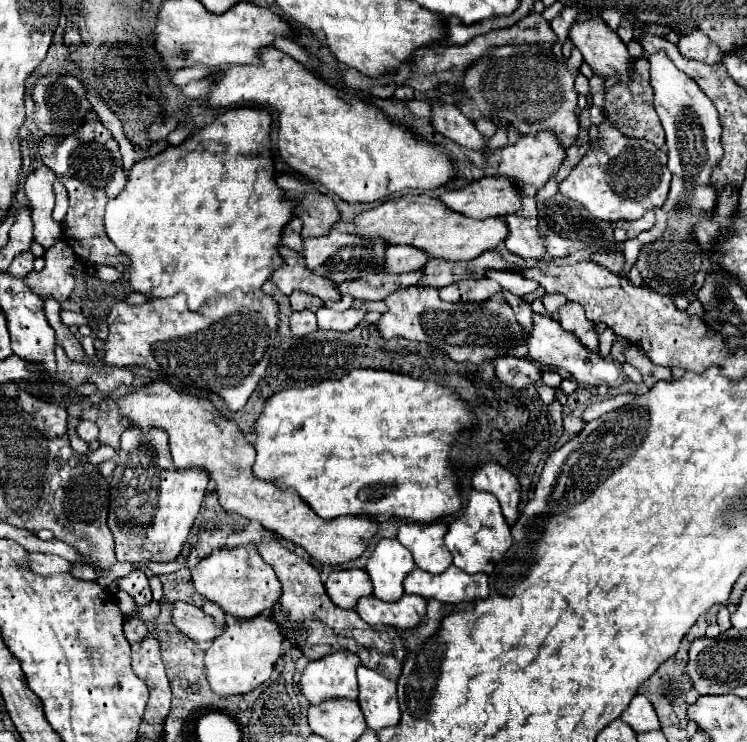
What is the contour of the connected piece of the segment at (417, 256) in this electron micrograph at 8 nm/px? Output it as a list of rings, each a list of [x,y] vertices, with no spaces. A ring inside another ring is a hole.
[[[390,245],[386,249],[386,273],[408,273],[408,271],[420,271],[428,263],[428,255],[424,251],[412,247],[412,245]]]

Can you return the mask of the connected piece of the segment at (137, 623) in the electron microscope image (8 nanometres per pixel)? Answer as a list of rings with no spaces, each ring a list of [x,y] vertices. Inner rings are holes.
[[[137,617],[128,618],[124,621],[123,631],[130,643],[140,642],[146,638],[148,629]]]

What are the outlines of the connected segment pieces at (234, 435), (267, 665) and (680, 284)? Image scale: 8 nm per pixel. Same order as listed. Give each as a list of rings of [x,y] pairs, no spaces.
[[[158,381],[118,399],[118,405],[120,415],[128,417],[128,421],[144,433],[152,427],[160,427],[168,433],[176,469],[188,469],[192,465],[206,469],[216,483],[220,505],[228,513],[260,521],[266,529],[294,541],[306,549],[312,559],[324,565],[340,565],[358,559],[378,531],[376,521],[366,515],[344,515],[340,519],[324,521],[300,499],[300,495],[296,495],[296,491],[258,479],[252,473],[252,463],[256,459],[254,445],[244,437],[242,429],[232,419],[224,419],[208,399],[178,393],[170,385]]]
[[[258,615],[248,621],[232,621],[226,631],[214,639],[204,655],[212,691],[220,697],[242,695],[268,681],[276,661],[282,657],[282,643],[284,635],[280,633],[280,625],[272,617]]]
[[[664,51],[650,57],[650,81],[654,87],[654,107],[660,115],[662,127],[666,131],[668,147],[668,169],[672,171],[670,195],[662,209],[666,211],[666,229],[660,239],[640,249],[634,267],[642,275],[642,285],[660,291],[662,295],[686,293],[696,283],[696,273],[702,269],[706,257],[702,247],[694,239],[694,229],[698,221],[692,217],[702,213],[712,213],[716,209],[718,193],[712,187],[712,167],[720,161],[722,147],[722,127],[718,121],[718,111],[712,101],[704,95],[694,79],[682,73]]]

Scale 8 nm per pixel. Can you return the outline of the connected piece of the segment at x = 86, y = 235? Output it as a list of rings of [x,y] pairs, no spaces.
[[[92,111],[92,115],[84,119],[84,127],[80,127],[76,135],[44,137],[40,141],[40,159],[56,173],[58,181],[68,191],[70,207],[66,219],[62,221],[62,237],[74,249],[76,257],[92,265],[128,265],[130,259],[108,239],[104,231],[104,207],[124,189],[126,173],[122,167],[118,143],[98,119],[98,115]]]

